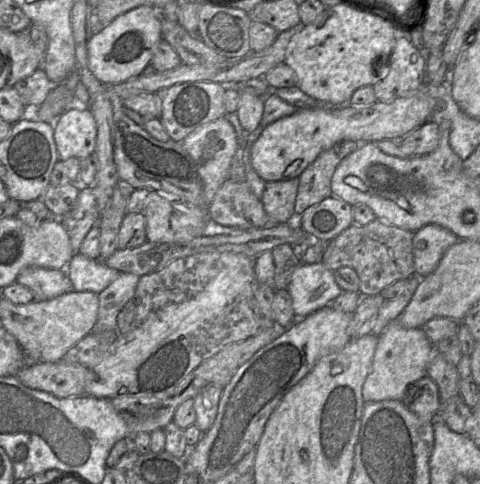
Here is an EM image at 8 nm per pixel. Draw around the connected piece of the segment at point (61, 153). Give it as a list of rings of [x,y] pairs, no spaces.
[[[88,106],[62,113],[53,124],[53,135],[59,160],[83,159],[93,154],[97,126]]]

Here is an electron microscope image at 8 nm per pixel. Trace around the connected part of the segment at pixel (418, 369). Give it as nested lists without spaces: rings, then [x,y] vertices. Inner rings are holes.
[[[390,322],[378,335],[372,366],[362,387],[364,402],[403,399],[407,388],[428,373],[434,345],[421,328],[404,328]]]

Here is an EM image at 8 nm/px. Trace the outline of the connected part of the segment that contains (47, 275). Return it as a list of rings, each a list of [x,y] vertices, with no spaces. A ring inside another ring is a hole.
[[[28,266],[19,272],[16,282],[32,291],[34,301],[50,300],[74,290],[66,269]]]

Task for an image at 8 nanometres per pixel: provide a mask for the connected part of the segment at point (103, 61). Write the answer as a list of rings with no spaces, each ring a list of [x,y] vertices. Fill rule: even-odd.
[[[151,6],[136,7],[119,15],[90,36],[87,42],[88,67],[104,85],[125,82],[142,74],[144,68],[151,63],[161,39],[160,12]]]

